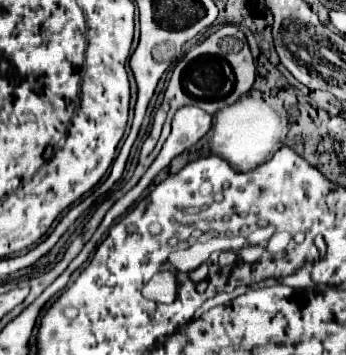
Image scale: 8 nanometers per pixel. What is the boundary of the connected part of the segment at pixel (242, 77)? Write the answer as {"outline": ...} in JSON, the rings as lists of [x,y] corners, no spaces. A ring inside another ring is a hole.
{"outline":[[[221,26],[217,32],[213,32],[205,42],[197,44],[195,48],[191,48],[173,68],[169,86],[165,90],[165,100],[159,106],[155,120],[153,120],[153,130],[151,130],[151,142],[143,144],[141,150],[141,160],[139,160],[139,168],[147,164],[149,154],[153,152],[159,136],[161,136],[161,128],[165,124],[165,116],[169,112],[169,108],[181,108],[185,104],[193,104],[203,108],[209,114],[215,114],[217,110],[233,104],[237,98],[241,98],[243,94],[247,94],[251,90],[255,82],[255,64],[253,64],[253,56],[247,44],[245,34],[233,26]]]}

